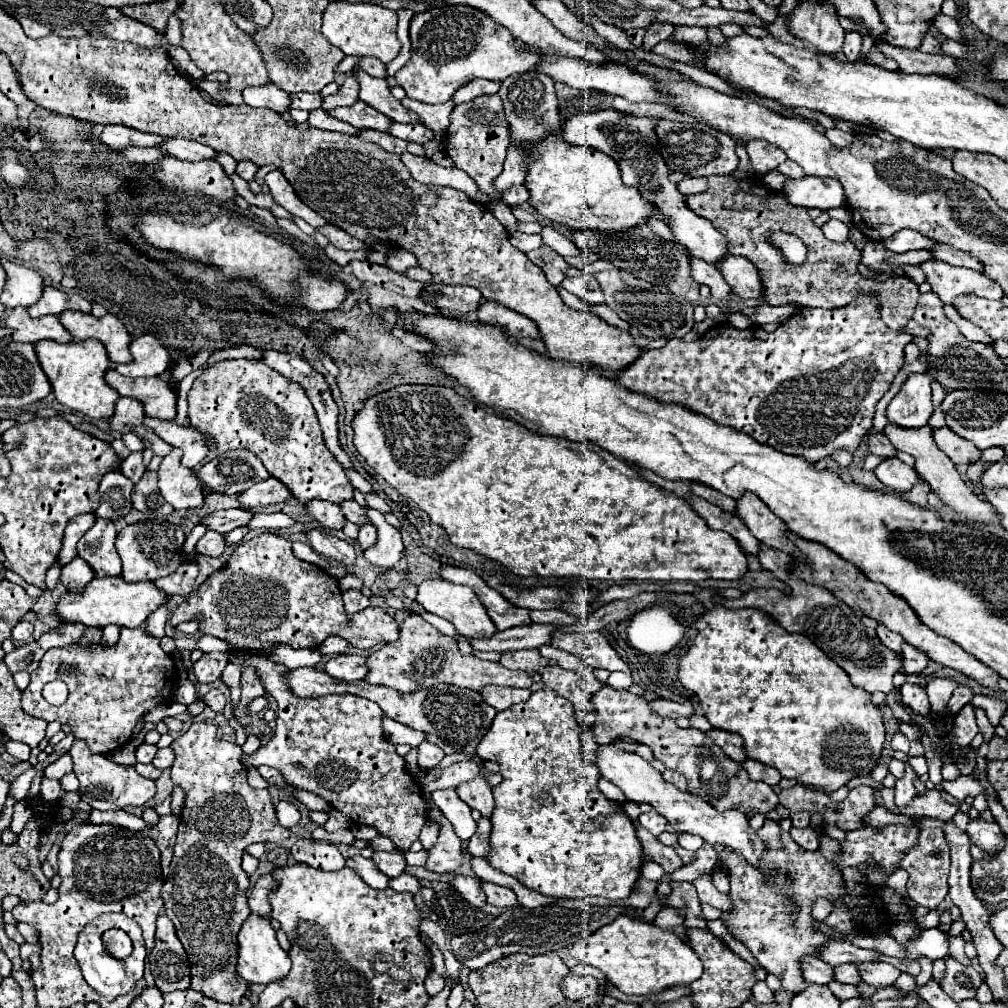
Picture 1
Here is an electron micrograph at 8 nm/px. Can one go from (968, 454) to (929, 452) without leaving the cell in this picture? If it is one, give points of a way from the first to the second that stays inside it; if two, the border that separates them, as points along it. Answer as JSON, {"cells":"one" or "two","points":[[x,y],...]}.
{"cells":"two","points":[[933,429],[936,444],[961,471]]}

